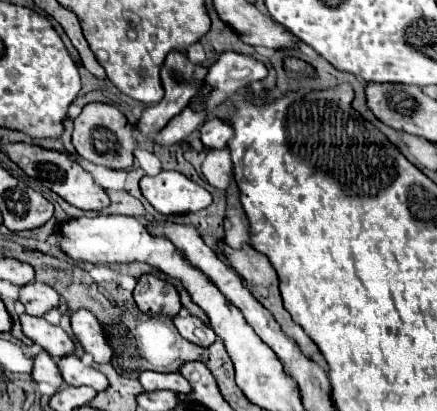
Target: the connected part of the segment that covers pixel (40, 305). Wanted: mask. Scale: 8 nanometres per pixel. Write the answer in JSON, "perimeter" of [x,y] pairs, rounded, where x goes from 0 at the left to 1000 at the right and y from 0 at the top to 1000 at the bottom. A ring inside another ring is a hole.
{"perimeter":[[[71,686],[43,701],[43,735],[57,745],[62,764],[98,769],[112,749],[126,749],[135,740],[135,715],[108,691]]]}

